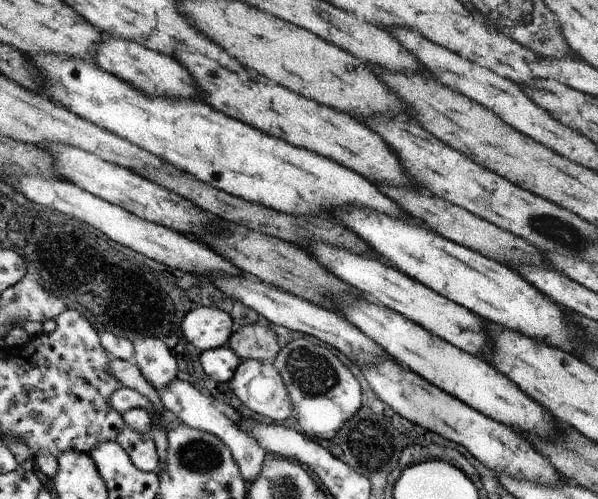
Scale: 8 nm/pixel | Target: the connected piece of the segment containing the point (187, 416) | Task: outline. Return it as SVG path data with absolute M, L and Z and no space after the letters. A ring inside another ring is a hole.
M177 377L170 385L164 386L157 392L159 393L163 407L166 410L173 411L182 420L182 424L217 435L223 440L231 448L232 455L235 456L236 463L239 464L239 470L243 471L244 479L248 480L248 483L252 483L261 474L263 463L269 455L253 437L250 437L240 427L240 423L236 423L226 415L220 413L212 405L210 397L208 399L208 397L202 395L184 377Z

